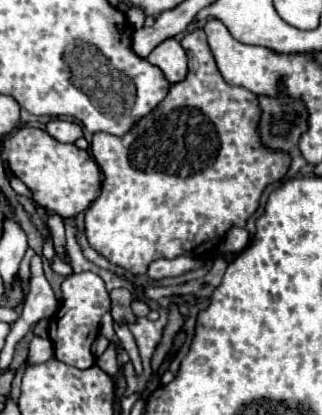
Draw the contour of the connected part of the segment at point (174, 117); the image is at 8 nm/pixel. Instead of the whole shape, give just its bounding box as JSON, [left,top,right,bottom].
[85,28,291,276]

